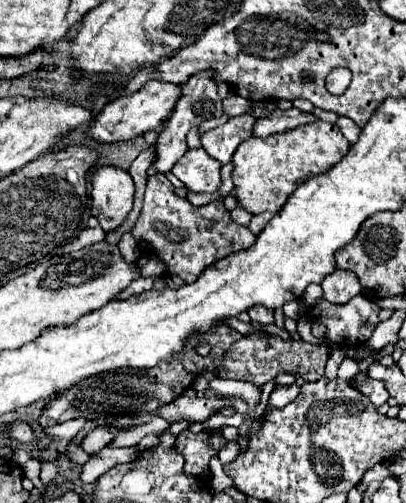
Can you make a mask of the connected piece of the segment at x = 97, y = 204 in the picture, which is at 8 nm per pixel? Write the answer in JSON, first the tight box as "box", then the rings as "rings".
{"box":[91,166,133,232],"rings":[[[101,166],[91,178],[91,214],[105,232],[119,228],[133,206],[133,180],[117,166]]]}

